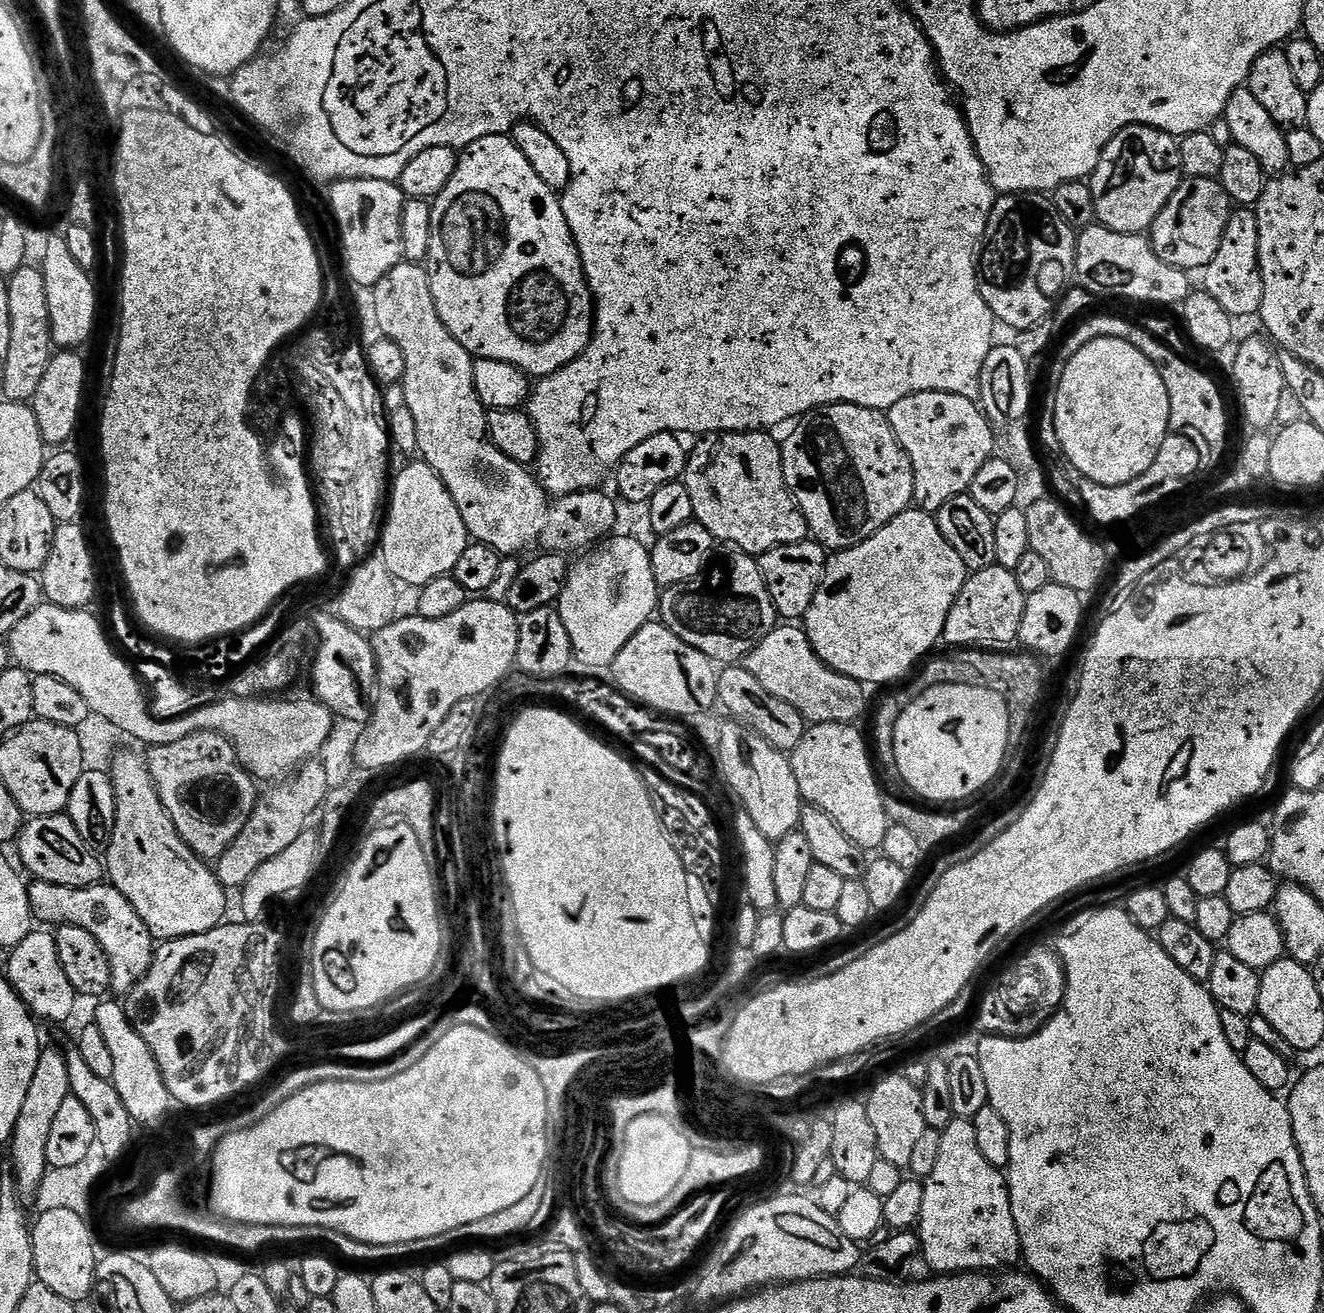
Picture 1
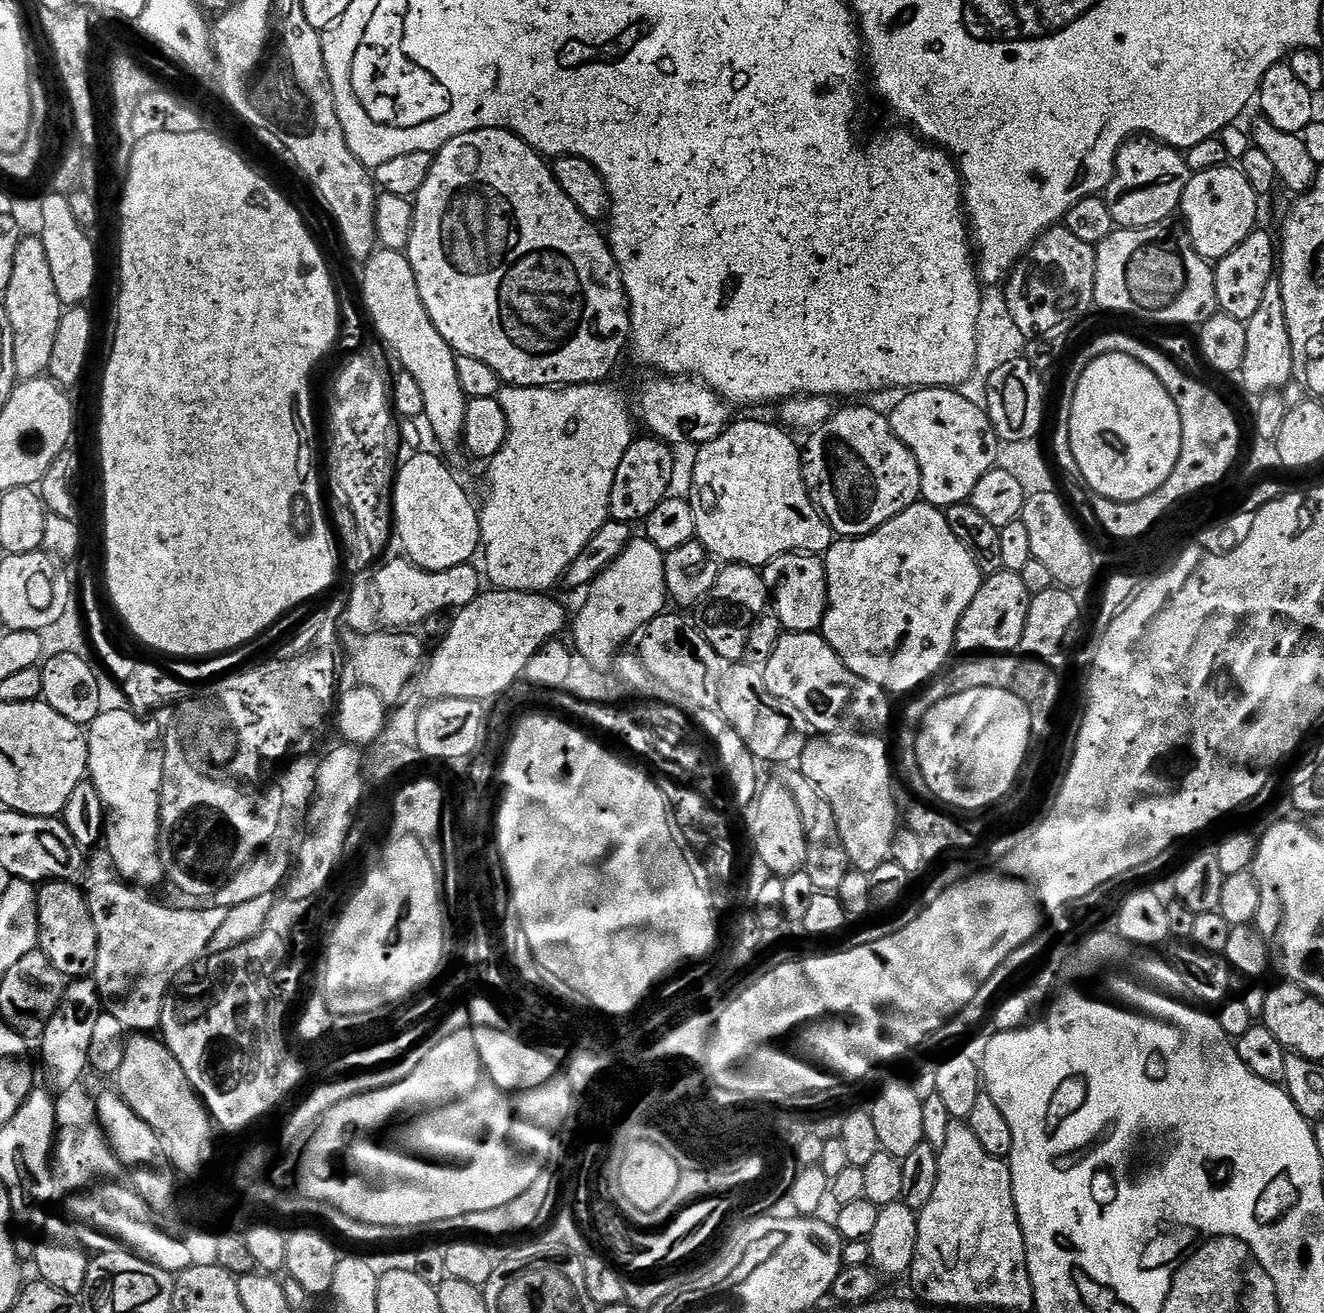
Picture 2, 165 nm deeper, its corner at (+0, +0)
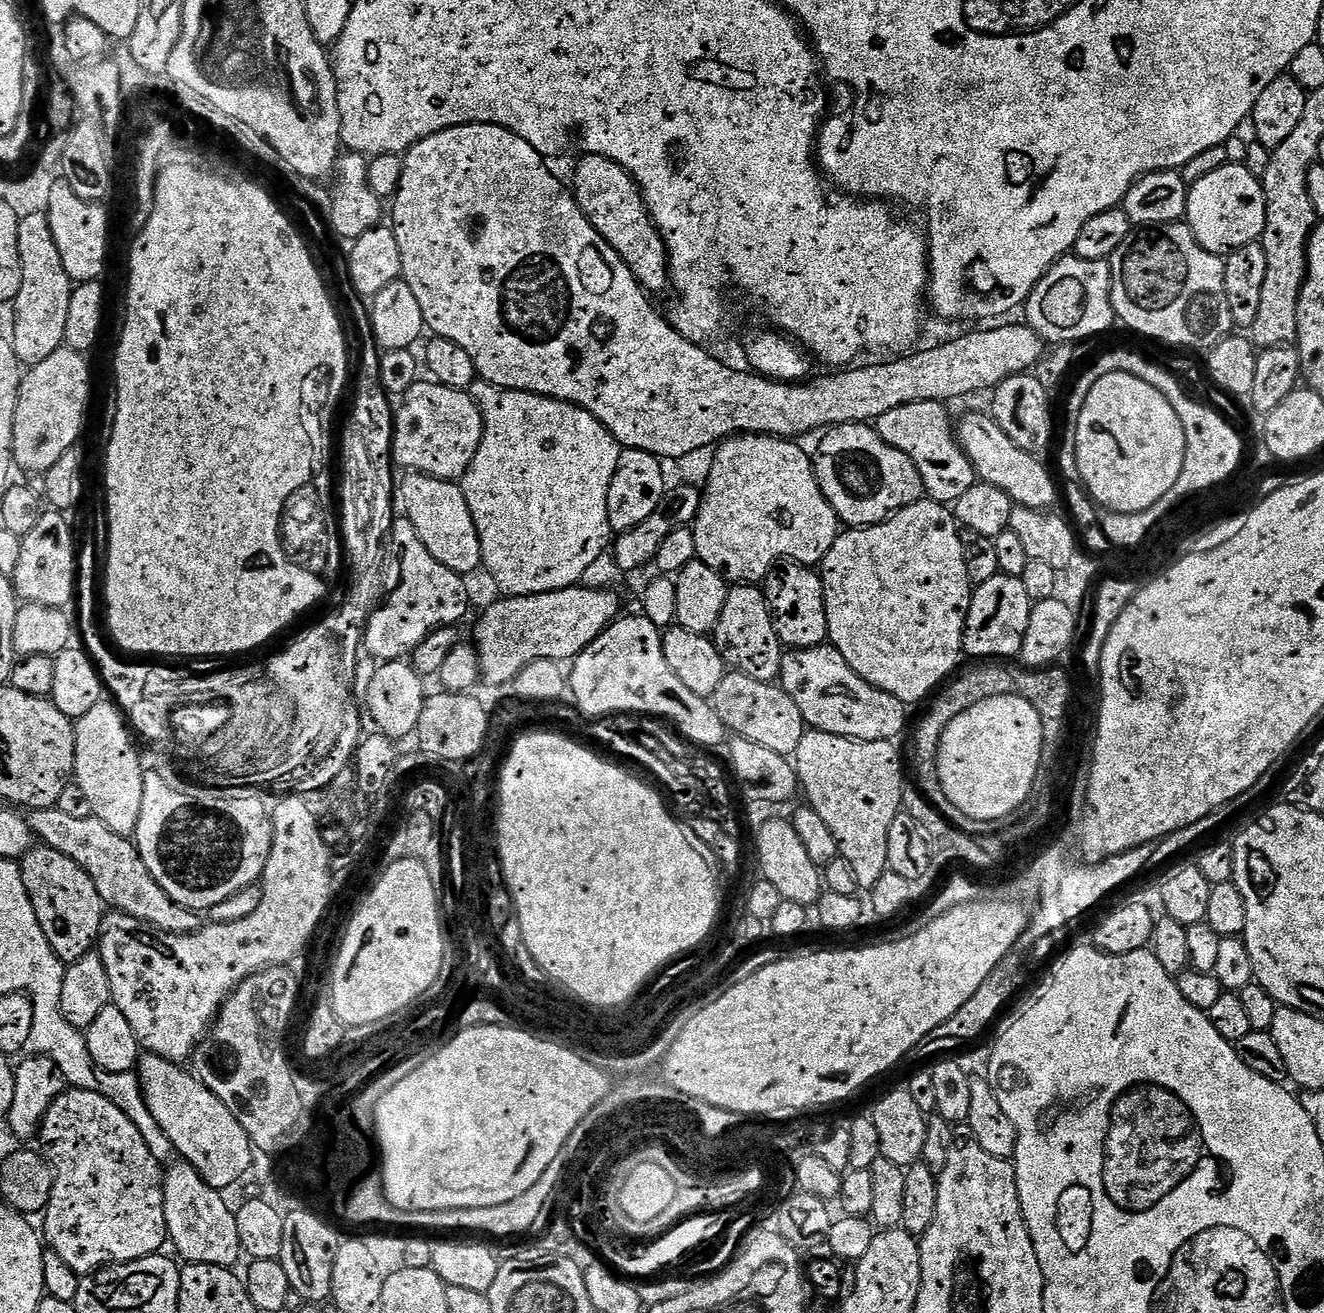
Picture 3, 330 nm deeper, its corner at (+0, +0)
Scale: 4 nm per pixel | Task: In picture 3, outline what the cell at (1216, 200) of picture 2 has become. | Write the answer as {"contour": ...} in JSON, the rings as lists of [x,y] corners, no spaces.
{"contour":[[[1226,163],[1214,174],[1198,178],[1188,189],[1186,223],[1194,238],[1206,250],[1227,254],[1263,237],[1266,226],[1266,198],[1261,177],[1250,174],[1244,164]]]}

